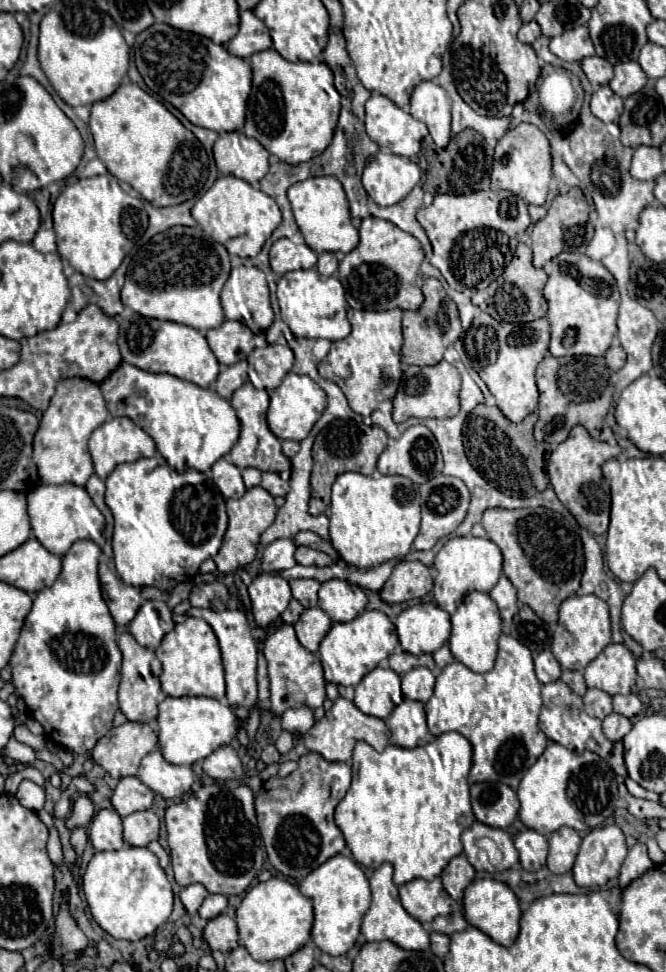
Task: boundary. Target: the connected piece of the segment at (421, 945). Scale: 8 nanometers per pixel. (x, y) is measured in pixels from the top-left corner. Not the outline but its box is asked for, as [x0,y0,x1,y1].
[361,863,429,951]

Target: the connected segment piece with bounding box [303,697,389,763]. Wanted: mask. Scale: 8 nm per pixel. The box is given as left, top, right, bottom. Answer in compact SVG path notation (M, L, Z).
M339 697L333 703L333 707L329 711L325 711L325 715L319 721L315 721L315 725L305 733L305 739L303 739L303 743L309 751L319 753L323 759L345 761L345 763L351 761L353 747L357 741L367 741L373 749L383 751L389 745L389 729L387 729L383 719L369 717L369 715L361 713L353 705L353 701L347 701L345 697Z

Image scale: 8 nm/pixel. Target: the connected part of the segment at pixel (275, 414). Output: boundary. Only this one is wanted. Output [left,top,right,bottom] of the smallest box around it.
[267,373,327,441]

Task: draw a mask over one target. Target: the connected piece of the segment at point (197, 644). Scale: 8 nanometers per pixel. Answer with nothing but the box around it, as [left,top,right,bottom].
[156,617,225,701]

